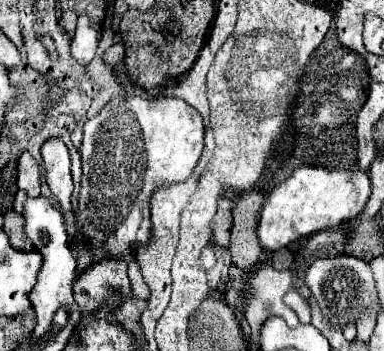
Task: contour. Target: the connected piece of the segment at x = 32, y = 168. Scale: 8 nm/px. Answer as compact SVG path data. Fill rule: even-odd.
M24 151L18 159L18 179L16 179L18 189L26 191L28 197L38 197L40 195L40 171L38 171L38 163L34 161L34 157Z

